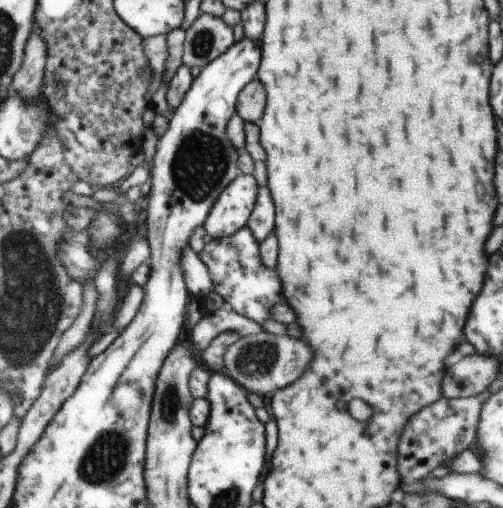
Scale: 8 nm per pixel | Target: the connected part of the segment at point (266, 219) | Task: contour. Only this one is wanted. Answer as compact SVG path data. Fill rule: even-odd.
M269 185L260 187L260 198L257 201L256 212L253 213L249 226L256 234L257 240L263 244L276 233L277 206L273 191Z

